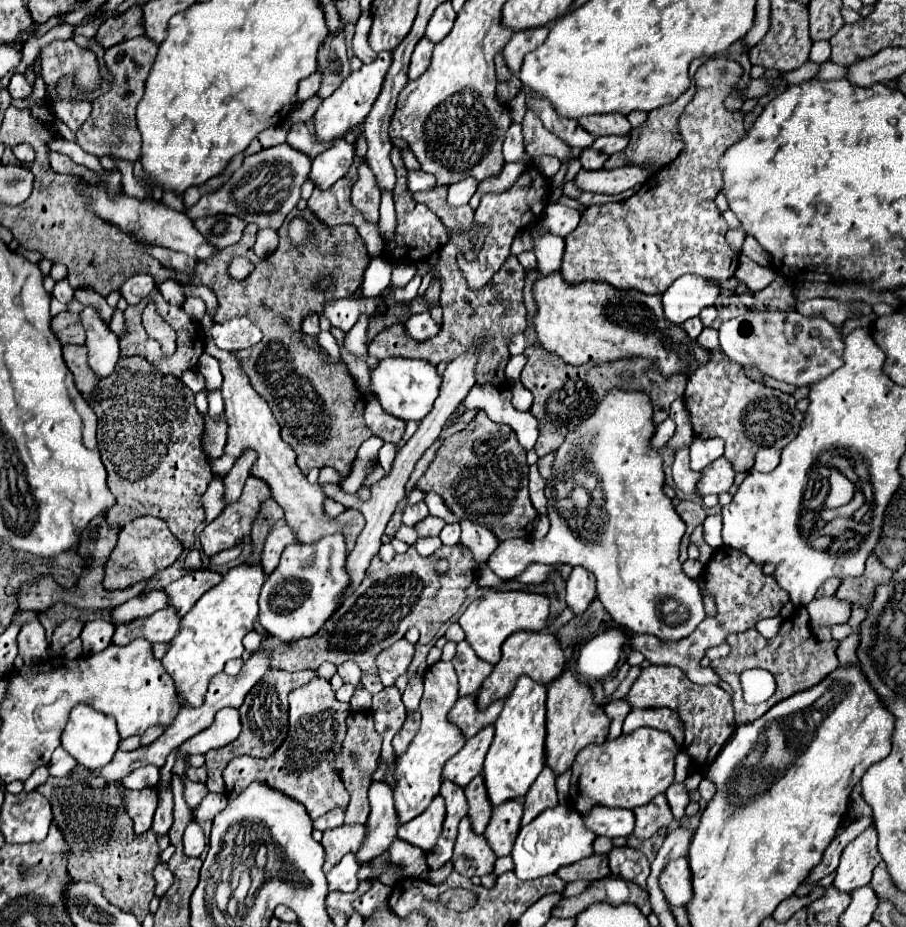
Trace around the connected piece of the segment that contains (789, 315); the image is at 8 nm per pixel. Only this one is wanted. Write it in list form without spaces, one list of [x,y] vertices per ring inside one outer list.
[[[796,309],[790,311],[746,311],[720,325],[720,347],[736,363],[756,367],[764,375],[796,387],[812,385],[838,367],[842,367],[844,339],[830,321],[822,317],[802,317]]]

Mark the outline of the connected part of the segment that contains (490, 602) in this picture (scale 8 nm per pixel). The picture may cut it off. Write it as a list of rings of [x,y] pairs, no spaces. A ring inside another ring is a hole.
[[[490,591],[484,597],[474,599],[462,613],[458,623],[466,631],[466,641],[478,653],[480,659],[488,663],[500,661],[500,647],[508,635],[514,631],[542,631],[548,627],[548,607],[550,597],[544,593],[530,591]]]

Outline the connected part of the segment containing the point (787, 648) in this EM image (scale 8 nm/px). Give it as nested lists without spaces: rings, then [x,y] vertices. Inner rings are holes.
[[[800,607],[792,617],[788,617],[788,621],[782,623],[778,635],[772,637],[772,639],[762,637],[756,629],[748,629],[744,633],[732,633],[732,635],[728,635],[726,643],[732,649],[730,655],[724,657],[724,659],[714,659],[710,663],[710,667],[722,677],[722,681],[726,681],[732,687],[732,701],[734,701],[736,721],[742,723],[742,725],[756,721],[758,717],[762,717],[770,707],[774,707],[782,699],[788,699],[788,697],[796,695],[798,691],[814,687],[830,671],[834,671],[840,665],[838,657],[836,657],[838,643],[820,643],[812,635],[810,623],[808,623],[808,613],[806,613],[804,607]],[[752,667],[768,669],[774,675],[774,679],[776,679],[776,693],[768,701],[764,701],[760,705],[746,705],[746,701],[742,699],[742,695],[736,693],[736,681],[738,681],[738,677],[742,675],[744,669],[752,669]]]

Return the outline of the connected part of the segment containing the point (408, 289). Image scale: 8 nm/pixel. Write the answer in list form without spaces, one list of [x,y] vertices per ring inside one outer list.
[[[416,273],[412,281],[410,281],[410,283],[408,283],[404,289],[392,287],[392,297],[390,297],[386,303],[390,305],[390,303],[396,303],[396,301],[402,301],[402,303],[406,303],[406,301],[412,301],[412,299],[416,297],[416,293],[418,293],[420,281],[422,281],[422,275],[420,275],[420,273]]]

